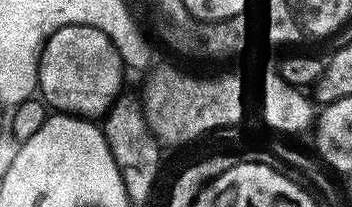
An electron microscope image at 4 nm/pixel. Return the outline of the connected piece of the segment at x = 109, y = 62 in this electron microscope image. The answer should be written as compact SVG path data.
M63 25L52 30L40 50L36 71L38 93L56 108L53 110L88 119L96 115L92 113L103 114L121 92L120 69L120 55L102 31L89 25Z

